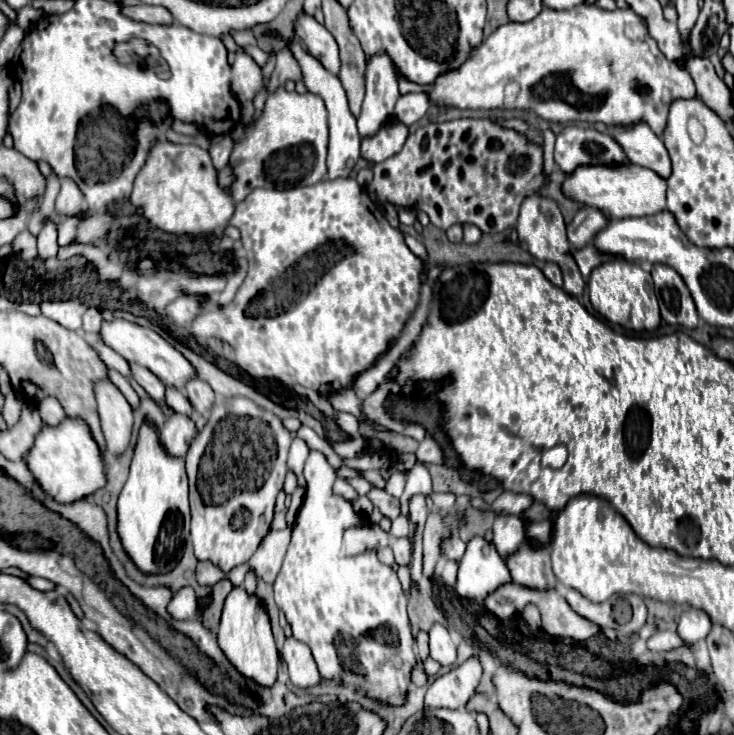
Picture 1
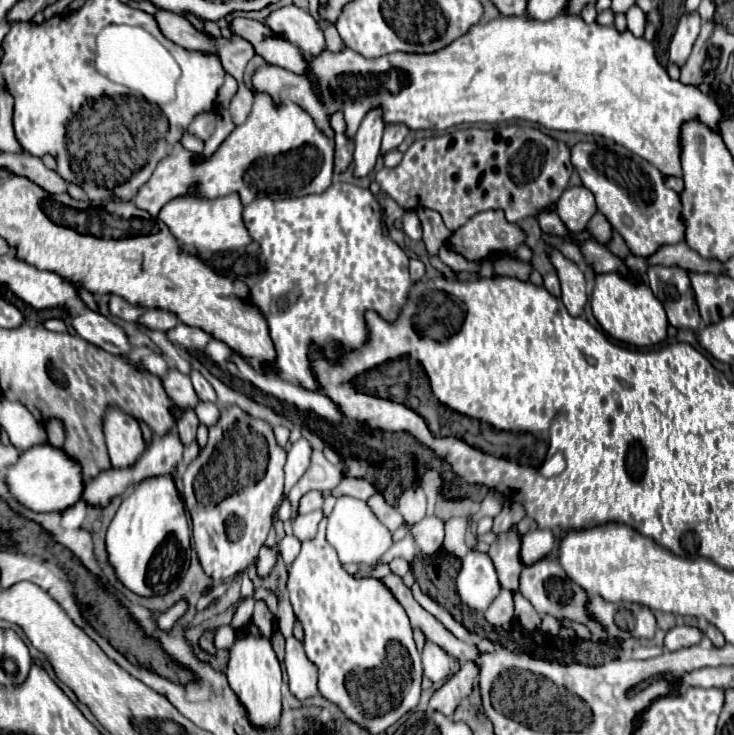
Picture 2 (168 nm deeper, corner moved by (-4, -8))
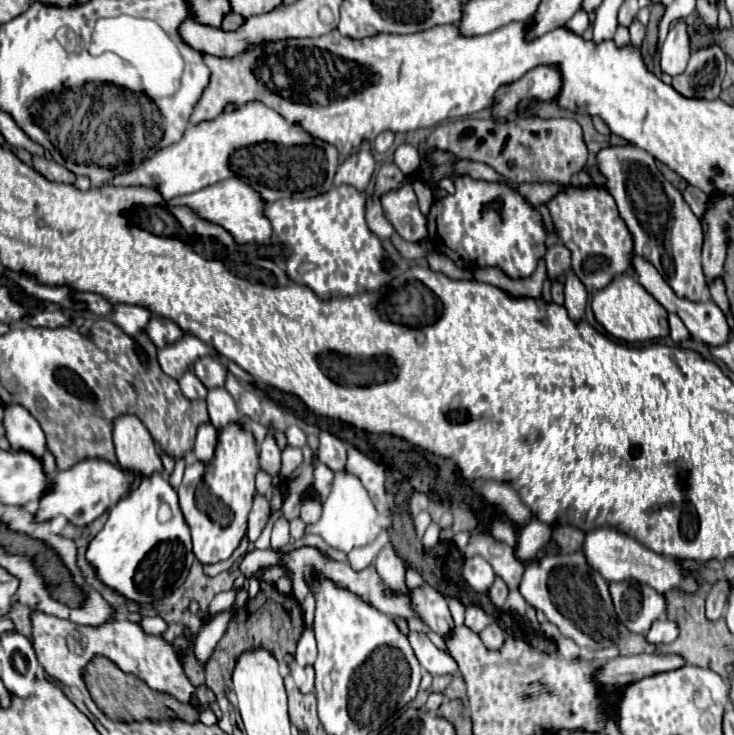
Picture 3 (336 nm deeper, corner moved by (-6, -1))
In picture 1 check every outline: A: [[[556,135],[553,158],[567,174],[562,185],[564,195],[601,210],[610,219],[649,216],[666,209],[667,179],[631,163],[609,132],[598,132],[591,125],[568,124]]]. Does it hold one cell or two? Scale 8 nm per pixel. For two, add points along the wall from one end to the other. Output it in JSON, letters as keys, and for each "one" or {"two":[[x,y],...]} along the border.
{"A":{"two":[[629,162],[614,166],[579,165],[567,174]]}}

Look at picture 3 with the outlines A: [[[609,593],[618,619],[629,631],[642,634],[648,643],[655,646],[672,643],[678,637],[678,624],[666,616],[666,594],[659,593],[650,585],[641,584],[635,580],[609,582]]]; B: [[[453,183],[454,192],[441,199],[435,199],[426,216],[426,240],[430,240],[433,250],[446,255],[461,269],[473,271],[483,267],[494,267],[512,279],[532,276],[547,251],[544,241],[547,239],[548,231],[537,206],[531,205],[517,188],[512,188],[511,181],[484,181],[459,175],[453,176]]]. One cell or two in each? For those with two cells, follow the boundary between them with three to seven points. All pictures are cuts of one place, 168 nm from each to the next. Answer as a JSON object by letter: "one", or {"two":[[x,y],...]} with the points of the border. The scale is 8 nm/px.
{"A":{"two":[[665,615],[659,617],[649,627],[645,635]]},"B":"one"}

